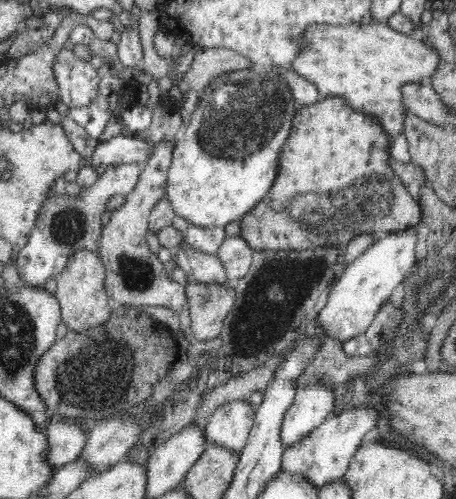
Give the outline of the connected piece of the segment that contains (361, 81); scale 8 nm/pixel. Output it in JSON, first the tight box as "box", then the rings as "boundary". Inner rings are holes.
{"box":[292,20,439,134],"boundary":[[[374,20],[369,24],[347,24],[341,27],[326,23],[312,23],[303,30],[303,47],[292,60],[292,69],[296,75],[314,83],[324,97],[343,98],[354,110],[371,114],[383,126],[386,133],[403,134],[403,122],[406,108],[404,107],[401,86],[406,83],[420,83],[422,79],[434,78],[438,70],[439,55],[427,46],[424,41],[402,34],[388,24]]]}

